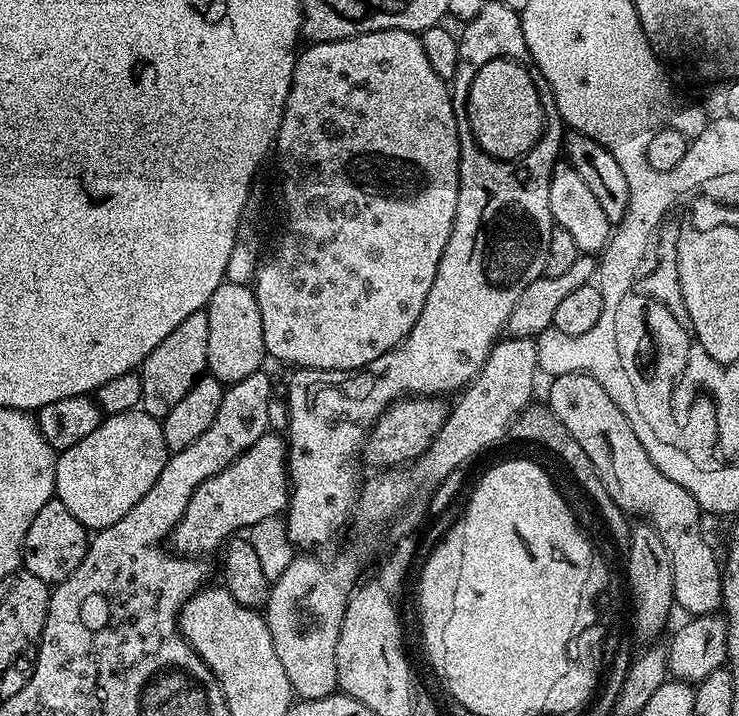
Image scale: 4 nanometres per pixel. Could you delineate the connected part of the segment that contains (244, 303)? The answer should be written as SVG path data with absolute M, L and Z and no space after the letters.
M227 282L220 284L218 290L214 290L214 294L208 299L208 307L206 309L208 321L210 322L210 342L206 342L206 358L208 359L207 371L214 378L218 378L220 383L227 386L229 384L237 384L242 378L246 378L250 374L261 371L263 360L266 360L264 350L264 335L262 334L262 314L258 310L258 302L256 301L255 291L248 284L229 284Z

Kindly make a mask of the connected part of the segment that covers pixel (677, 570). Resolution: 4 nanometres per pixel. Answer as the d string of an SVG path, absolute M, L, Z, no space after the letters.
M571 372L555 377L549 384L552 385L548 388L547 408L586 450L614 502L623 512L643 518L651 524L658 538L662 538L662 546L666 546L672 567L675 607L677 604L685 608L689 617L715 613L722 604L722 564L719 559L716 561L711 546L704 541L698 502L685 488L658 470L656 463L646 454L642 442L638 442L626 414L618 410L614 398L602 390L593 376L585 372Z

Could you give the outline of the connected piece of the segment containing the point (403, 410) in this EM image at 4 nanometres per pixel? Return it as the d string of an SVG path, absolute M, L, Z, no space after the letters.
M401 398L381 414L366 442L364 458L380 470L398 468L419 459L435 440L446 419L446 408L436 398Z

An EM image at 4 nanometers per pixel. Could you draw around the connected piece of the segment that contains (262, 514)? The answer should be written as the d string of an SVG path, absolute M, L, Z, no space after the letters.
M267 432L226 470L195 488L182 518L170 534L171 549L184 558L206 556L218 546L220 548L232 535L243 531L240 529L251 529L264 518L279 515L287 509L289 502L287 441L281 435Z

